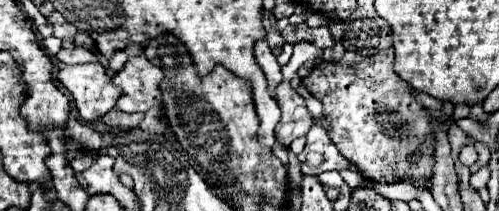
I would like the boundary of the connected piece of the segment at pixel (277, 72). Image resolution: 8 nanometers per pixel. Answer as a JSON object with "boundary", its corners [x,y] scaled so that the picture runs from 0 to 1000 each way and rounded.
{"boundary":[[[519,185],[511,204],[511,289],[527,327],[535,403],[547,431],[563,393],[563,318],[559,318],[559,299],[555,299],[551,261],[543,251],[543,232],[539,232],[539,213],[535,213],[531,185]]]}

